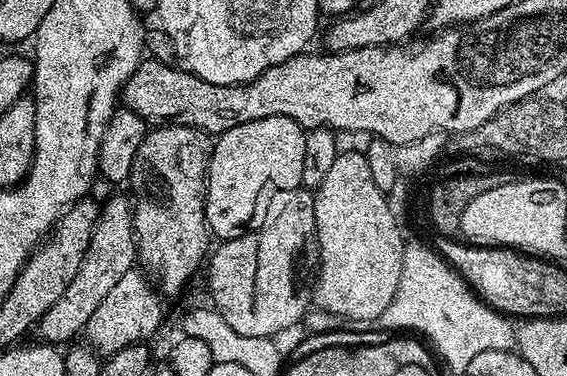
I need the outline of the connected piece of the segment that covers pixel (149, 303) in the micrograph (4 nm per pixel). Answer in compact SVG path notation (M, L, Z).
M143 270L128 271L118 281L118 285L114 285L114 289L106 293L102 305L94 309L94 317L90 317L86 328L87 342L101 356L107 357L118 353L118 349L126 349L126 345L151 340L151 335L160 327L160 314L164 311L163 301L165 302L161 292Z

